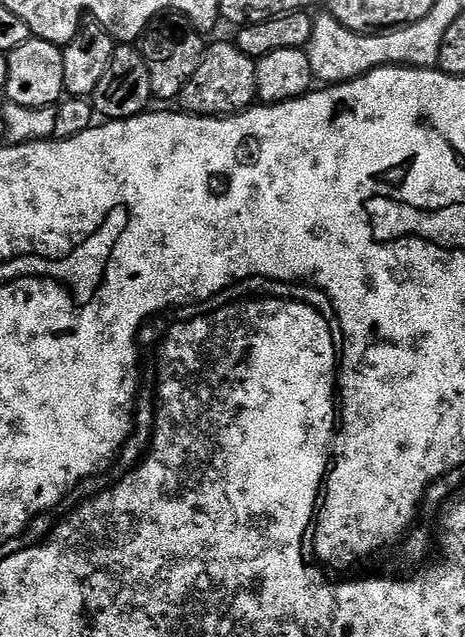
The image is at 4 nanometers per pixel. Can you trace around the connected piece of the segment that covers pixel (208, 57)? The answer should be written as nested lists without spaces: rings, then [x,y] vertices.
[[[222,40],[219,44],[211,43],[202,53],[196,74],[188,78],[176,104],[181,111],[188,112],[191,116],[232,116],[245,112],[257,100],[255,57],[244,54],[237,43],[230,41],[229,44]]]

